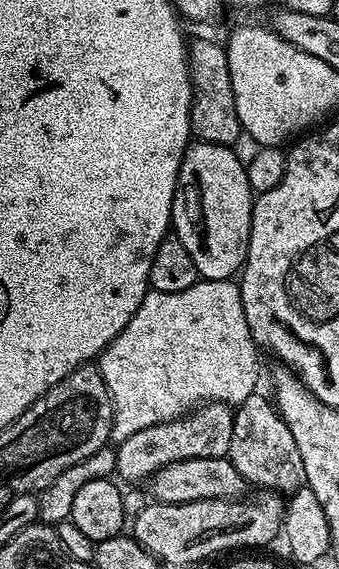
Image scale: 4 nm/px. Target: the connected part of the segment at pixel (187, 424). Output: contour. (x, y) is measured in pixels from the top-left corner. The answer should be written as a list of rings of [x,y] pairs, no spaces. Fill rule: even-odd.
[[[205,403],[179,419],[165,421],[161,425],[149,425],[149,429],[133,433],[133,437],[114,448],[115,475],[124,484],[139,483],[142,479],[143,482],[150,480],[152,475],[165,469],[165,465],[173,465],[177,461],[189,461],[199,457],[226,459],[229,455],[233,423],[233,411],[228,404]]]

